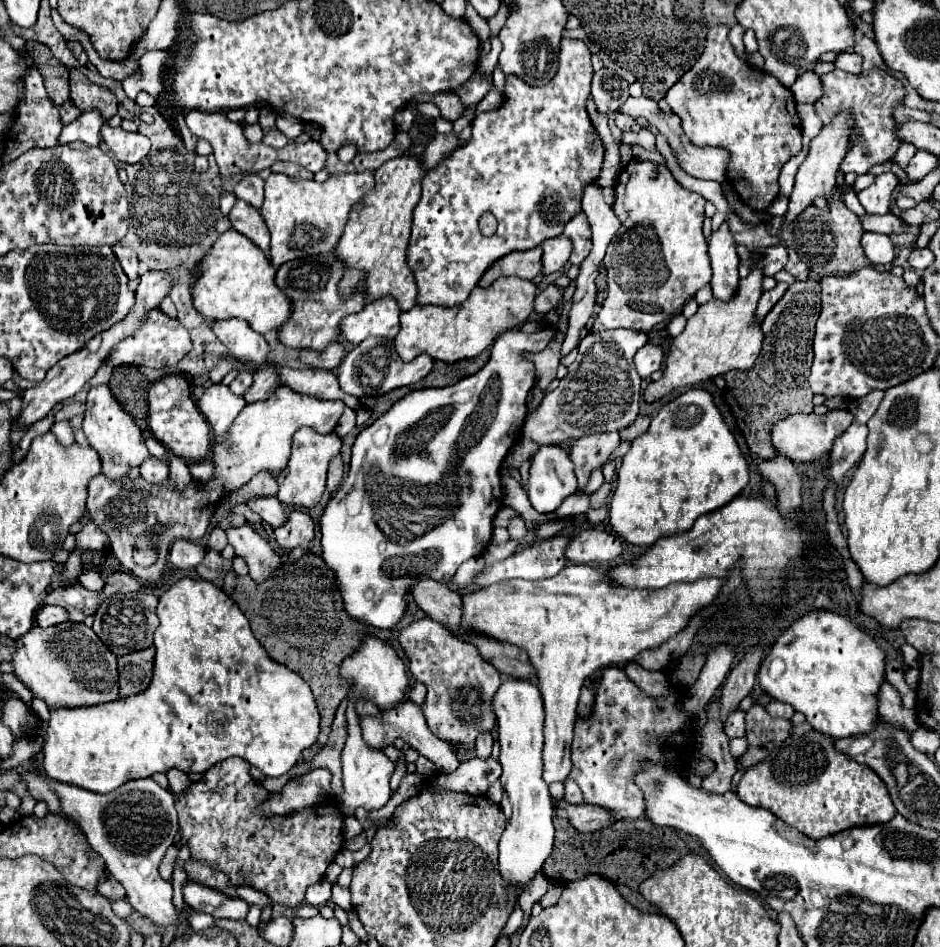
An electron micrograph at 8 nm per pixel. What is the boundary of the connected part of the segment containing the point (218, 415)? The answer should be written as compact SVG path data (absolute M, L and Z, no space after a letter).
M222 383L206 389L206 393L198 399L198 407L216 437L226 437L226 433L230 431L230 425L234 423L234 419L238 417L244 405L246 401L242 397L236 397Z

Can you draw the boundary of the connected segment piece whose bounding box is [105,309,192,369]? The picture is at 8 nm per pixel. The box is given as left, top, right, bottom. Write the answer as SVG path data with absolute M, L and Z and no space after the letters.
M154 309L148 315L148 323L138 333L134 333L116 345L105 362L113 368L118 367L118 365L138 365L138 367L146 365L146 367L162 369L162 367L176 365L190 349L192 349L190 335L180 325L180 321L178 319L170 319L162 311Z

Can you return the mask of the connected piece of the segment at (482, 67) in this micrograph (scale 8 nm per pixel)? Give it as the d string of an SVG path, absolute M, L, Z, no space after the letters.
M492 37L490 43L492 43L492 51L490 51L488 55L484 55L484 57L478 59L478 69L476 69L476 71L478 71L480 75L492 75L492 69L494 69L496 63L498 63L498 55L500 55L502 45L500 45L498 37Z

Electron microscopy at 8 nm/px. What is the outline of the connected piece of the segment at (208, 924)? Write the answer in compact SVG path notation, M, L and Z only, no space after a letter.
M188 907L188 911L192 913L190 915L190 925L194 931L206 931L206 929L212 929L214 927L214 917L212 915L206 915L206 913L196 913L194 909Z

